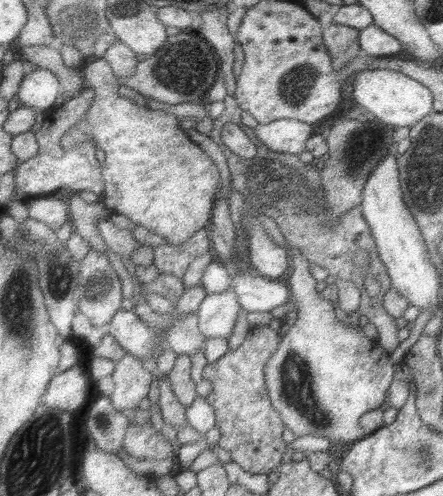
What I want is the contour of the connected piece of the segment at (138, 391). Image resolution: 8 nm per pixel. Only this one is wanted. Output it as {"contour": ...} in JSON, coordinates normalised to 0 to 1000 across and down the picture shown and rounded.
{"contour":[[[284,712],[253,752],[253,825],[275,833],[280,825],[307,825],[321,804],[334,800],[348,756],[321,724]]]}

